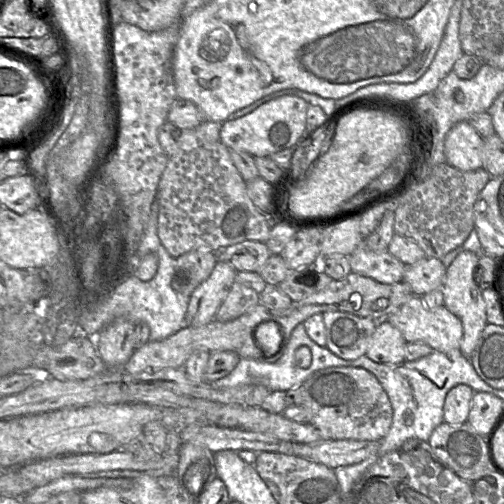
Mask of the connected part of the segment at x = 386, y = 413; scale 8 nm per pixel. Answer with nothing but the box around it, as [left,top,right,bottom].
[301,367,393,441]

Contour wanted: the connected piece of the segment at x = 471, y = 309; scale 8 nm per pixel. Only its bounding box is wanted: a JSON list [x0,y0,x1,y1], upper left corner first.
[442,251,487,359]

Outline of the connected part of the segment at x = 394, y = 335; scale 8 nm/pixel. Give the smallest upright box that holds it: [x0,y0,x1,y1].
[365,321,407,364]

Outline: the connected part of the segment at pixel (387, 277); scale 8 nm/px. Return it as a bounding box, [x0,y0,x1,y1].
[348,242,406,284]

